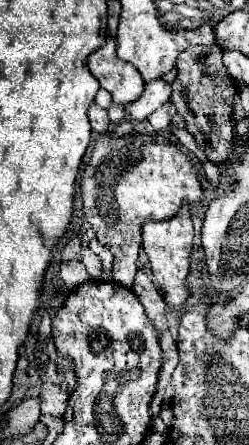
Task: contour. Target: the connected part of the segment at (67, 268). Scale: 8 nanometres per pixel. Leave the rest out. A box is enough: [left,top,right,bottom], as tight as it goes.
[60,263,90,291]

